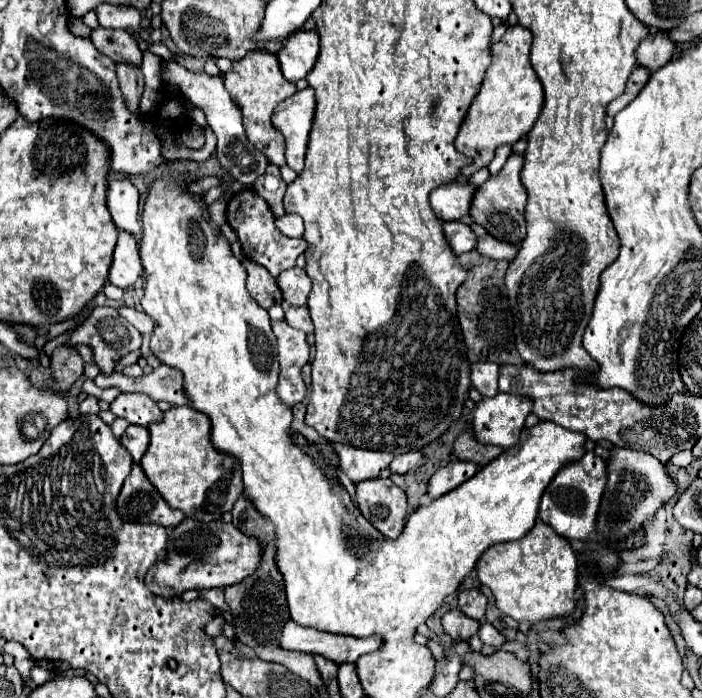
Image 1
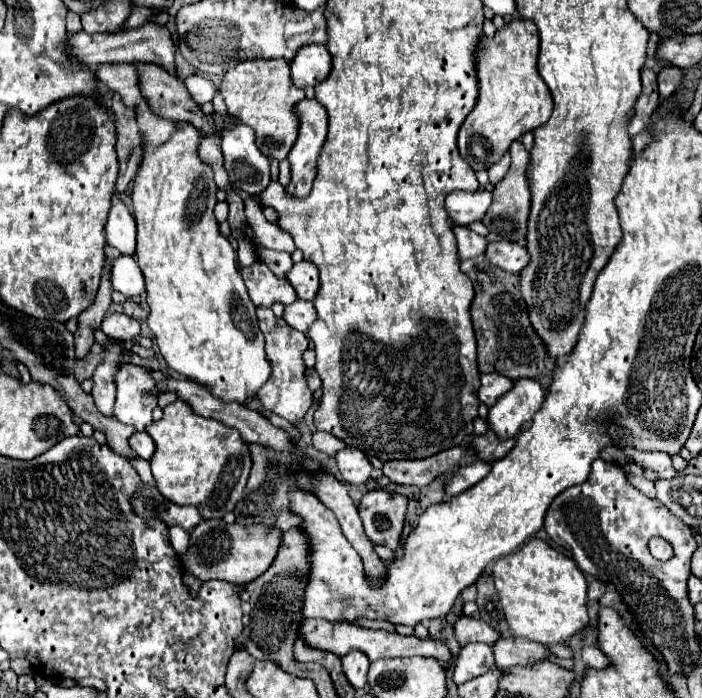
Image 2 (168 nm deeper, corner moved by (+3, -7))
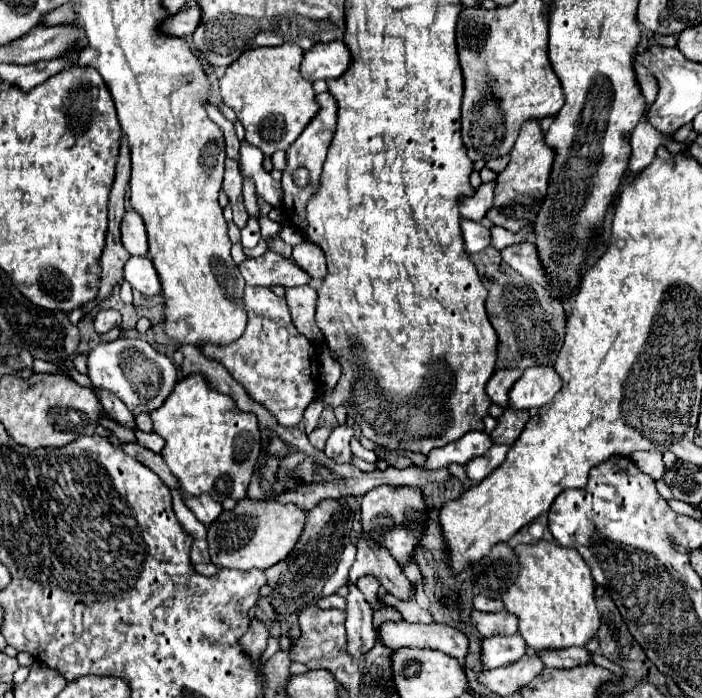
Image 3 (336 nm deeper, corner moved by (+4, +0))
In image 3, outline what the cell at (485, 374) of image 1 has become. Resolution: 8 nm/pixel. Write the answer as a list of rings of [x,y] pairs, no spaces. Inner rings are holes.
[[[521,368],[495,370],[493,378],[491,378],[489,384],[487,384],[487,394],[489,394],[489,398],[491,398],[495,404],[507,408],[507,406],[509,406],[509,390],[511,390],[513,384],[521,378],[521,374],[523,374]]]

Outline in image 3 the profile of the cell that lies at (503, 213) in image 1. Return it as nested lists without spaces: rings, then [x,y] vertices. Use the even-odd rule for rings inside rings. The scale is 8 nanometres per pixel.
[[[527,120],[521,126],[519,138],[511,150],[509,166],[497,176],[495,204],[489,210],[487,218],[495,226],[501,226],[509,232],[519,232],[531,224],[541,210],[541,200],[545,200],[545,192],[549,188],[549,168],[553,168],[553,148],[545,144],[545,134],[539,120]]]

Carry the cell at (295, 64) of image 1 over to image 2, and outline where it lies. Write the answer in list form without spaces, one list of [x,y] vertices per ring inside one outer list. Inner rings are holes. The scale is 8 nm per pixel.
[[[312,43],[310,47],[302,47],[302,51],[298,51],[298,55],[290,61],[292,83],[298,89],[306,89],[308,85],[314,87],[328,77],[330,67],[332,57],[324,45]]]

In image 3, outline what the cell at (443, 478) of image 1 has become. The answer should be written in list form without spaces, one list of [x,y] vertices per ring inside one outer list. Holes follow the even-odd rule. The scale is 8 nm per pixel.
[[[493,444],[483,456],[479,458],[473,458],[467,466],[465,466],[465,472],[471,480],[477,480],[481,482],[483,478],[487,478],[503,460],[505,460],[505,454],[507,454],[509,446],[501,446],[501,444]]]

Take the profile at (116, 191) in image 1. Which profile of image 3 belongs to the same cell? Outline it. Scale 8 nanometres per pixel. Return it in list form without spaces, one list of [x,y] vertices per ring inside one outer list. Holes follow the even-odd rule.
[[[129,210],[123,218],[121,240],[123,240],[123,246],[127,248],[127,252],[131,252],[135,256],[147,256],[149,246],[147,246],[145,224],[143,224],[143,218],[135,210]]]

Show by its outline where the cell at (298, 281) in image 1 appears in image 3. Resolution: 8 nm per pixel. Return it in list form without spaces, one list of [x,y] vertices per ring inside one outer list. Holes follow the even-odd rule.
[[[301,240],[295,248],[293,248],[293,256],[291,256],[303,270],[307,270],[313,280],[323,280],[327,274],[327,262],[325,262],[325,252],[307,240]]]

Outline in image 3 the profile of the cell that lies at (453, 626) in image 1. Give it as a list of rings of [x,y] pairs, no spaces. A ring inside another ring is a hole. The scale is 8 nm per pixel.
[[[473,610],[473,624],[483,638],[497,634],[515,634],[517,632],[517,616],[507,610],[501,612],[479,612]]]

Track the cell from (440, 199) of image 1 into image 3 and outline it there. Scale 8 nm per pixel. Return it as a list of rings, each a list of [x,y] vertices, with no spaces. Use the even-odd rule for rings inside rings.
[[[495,182],[481,184],[473,196],[461,200],[461,204],[459,204],[461,216],[465,220],[481,222],[485,218],[485,214],[489,212],[489,208],[493,206],[493,196],[495,196]]]

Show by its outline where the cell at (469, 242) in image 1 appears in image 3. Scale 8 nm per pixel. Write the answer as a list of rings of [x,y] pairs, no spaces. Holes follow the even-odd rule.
[[[461,220],[461,230],[463,230],[463,240],[465,240],[465,250],[469,254],[481,252],[491,244],[491,234],[487,228],[483,228],[479,222],[469,222]]]

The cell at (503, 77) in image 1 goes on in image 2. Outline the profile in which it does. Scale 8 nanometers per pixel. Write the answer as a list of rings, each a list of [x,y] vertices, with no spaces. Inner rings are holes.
[[[514,19],[496,31],[494,39],[484,41],[484,71],[478,75],[480,95],[472,113],[458,131],[458,149],[462,159],[474,169],[488,169],[524,133],[534,131],[550,119],[552,95],[538,75],[538,31],[534,23]]]

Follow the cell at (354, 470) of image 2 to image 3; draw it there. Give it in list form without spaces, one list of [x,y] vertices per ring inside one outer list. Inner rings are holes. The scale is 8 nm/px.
[[[337,426],[331,432],[331,436],[329,436],[327,444],[325,444],[325,450],[323,450],[325,456],[329,456],[335,462],[349,464],[351,456],[353,456],[353,452],[349,448],[349,440],[353,438],[353,434],[355,434],[353,428],[349,428],[349,426]]]

